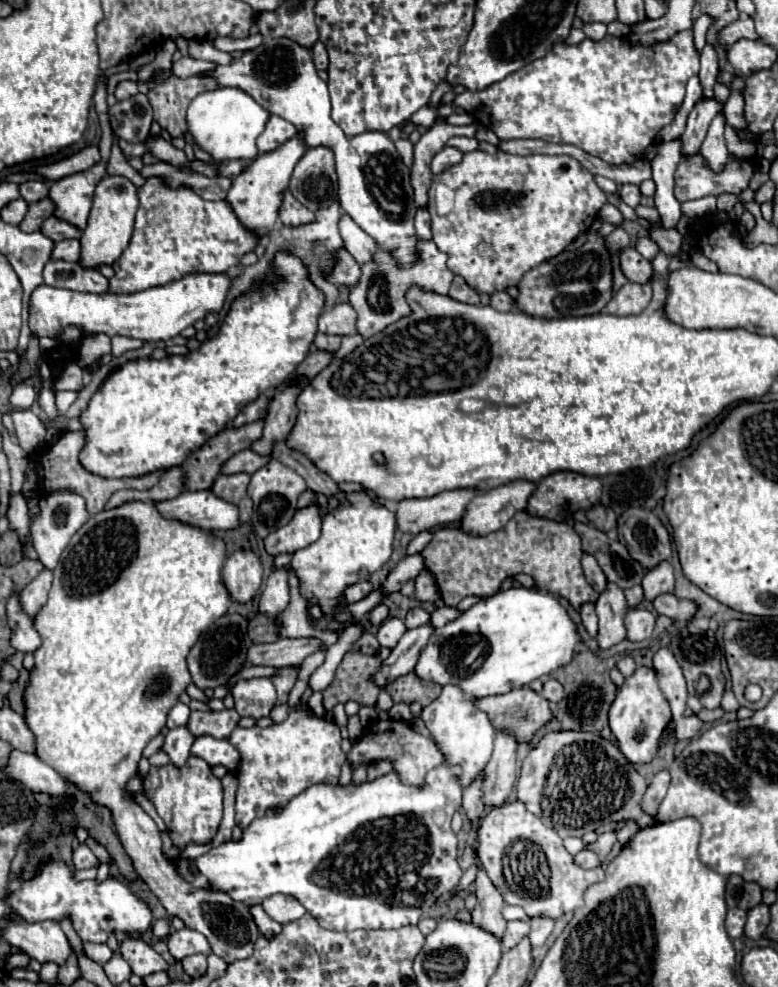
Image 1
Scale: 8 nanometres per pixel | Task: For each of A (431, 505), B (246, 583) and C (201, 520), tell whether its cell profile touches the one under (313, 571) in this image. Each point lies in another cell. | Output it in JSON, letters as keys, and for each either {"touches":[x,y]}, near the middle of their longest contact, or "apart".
{"A":{"touches":[395,518]},"B":"apart","C":"apart"}

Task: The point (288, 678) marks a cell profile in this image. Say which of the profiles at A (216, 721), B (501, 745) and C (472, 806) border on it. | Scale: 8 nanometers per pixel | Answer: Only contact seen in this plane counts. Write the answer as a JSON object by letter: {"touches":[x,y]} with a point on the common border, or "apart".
{"A":"apart","B":"apart","C":"apart"}

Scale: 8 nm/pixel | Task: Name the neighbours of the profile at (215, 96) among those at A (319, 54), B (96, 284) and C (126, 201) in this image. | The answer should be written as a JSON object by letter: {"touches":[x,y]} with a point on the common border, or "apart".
{"A":"apart","B":"apart","C":"apart"}

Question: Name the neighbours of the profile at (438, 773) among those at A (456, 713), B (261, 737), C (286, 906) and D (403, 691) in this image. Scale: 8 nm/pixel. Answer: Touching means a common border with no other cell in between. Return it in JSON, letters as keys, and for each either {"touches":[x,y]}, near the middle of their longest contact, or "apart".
{"A":{"touches":[458,773]},"B":{"touches":[289,800]},"C":{"touches":[289,895]},"D":"apart"}

